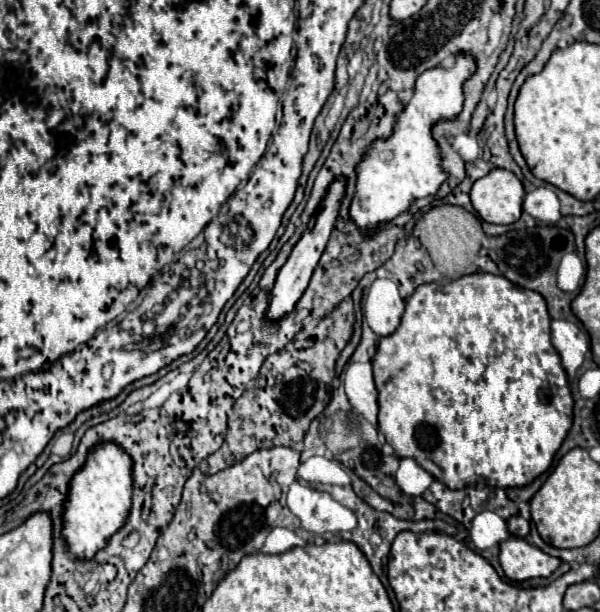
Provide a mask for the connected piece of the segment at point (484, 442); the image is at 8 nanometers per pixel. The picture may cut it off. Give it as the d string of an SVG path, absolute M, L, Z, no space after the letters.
M474 273L474 275L464 275L456 281L450 281L448 285L440 287L436 283L428 283L424 287L418 287L408 299L406 299L406 311L402 315L400 327L380 339L376 357L372 359L374 365L374 381L378 389L378 425L380 431L384 433L386 441L394 447L398 457L412 457L424 467L434 479L442 481L450 489L464 489L466 485L492 485L492 487L526 487L530 485L538 475L550 469L552 459L556 451L560 449L562 441L566 439L572 419L574 419L574 399L568 387L566 371L562 367L562 359L558 351L554 349L550 341L550 315L546 301L540 293L528 291L502 275L492 275L492 273Z

